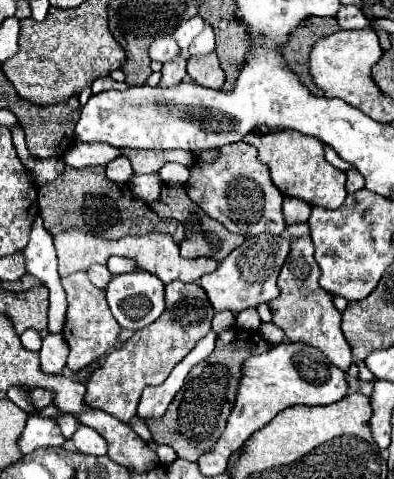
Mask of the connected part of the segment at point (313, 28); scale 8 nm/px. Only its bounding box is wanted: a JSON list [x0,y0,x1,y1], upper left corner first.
[280,16,340,96]

